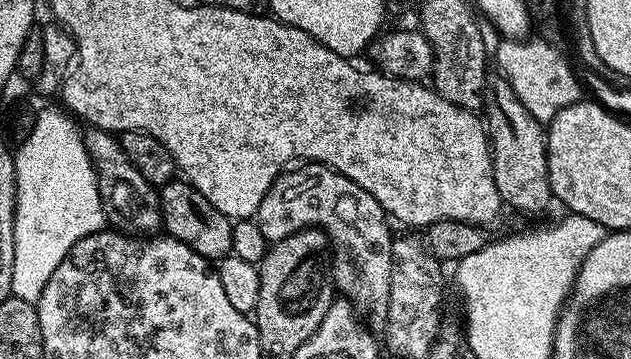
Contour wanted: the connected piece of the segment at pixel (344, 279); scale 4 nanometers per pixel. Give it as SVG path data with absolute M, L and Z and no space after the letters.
M308 162L276 177L262 198L254 219L258 230L262 230L269 242L281 240L304 228L320 228L328 235L332 250L335 291L349 304L358 306L373 325L383 325L387 321L394 232L388 229L389 217L374 194L366 194L358 182L333 168Z

